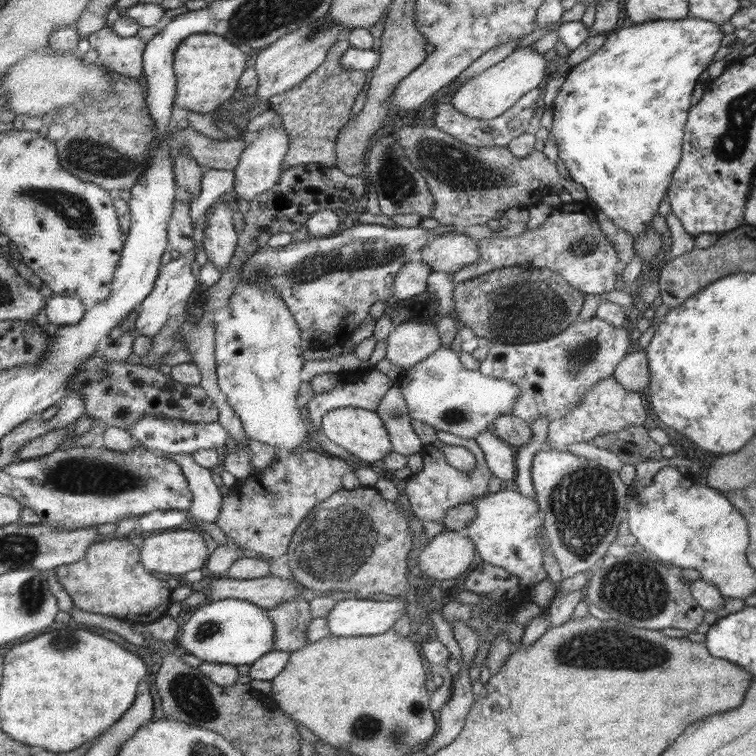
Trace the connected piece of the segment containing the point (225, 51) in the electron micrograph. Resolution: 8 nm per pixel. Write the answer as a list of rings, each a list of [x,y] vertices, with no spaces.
[[[196,34],[186,38],[177,46],[173,61],[176,74],[174,105],[190,112],[208,114],[213,112],[236,92],[238,78],[246,68],[246,54],[234,43],[214,34]]]

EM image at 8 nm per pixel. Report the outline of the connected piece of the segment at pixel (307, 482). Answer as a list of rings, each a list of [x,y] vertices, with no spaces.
[[[278,448],[276,458],[269,468],[263,472],[257,472],[248,476],[245,480],[237,480],[234,485],[228,488],[228,495],[225,496],[221,513],[216,518],[216,524],[224,532],[225,536],[238,544],[240,548],[254,550],[267,558],[276,560],[289,552],[290,541],[293,540],[293,533],[298,525],[310,515],[315,507],[322,502],[328,501],[338,490],[342,489],[343,478],[352,469],[344,460],[330,456],[326,457],[312,450],[283,450]]]

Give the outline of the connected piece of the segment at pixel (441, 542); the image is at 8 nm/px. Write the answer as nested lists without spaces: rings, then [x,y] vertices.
[[[444,530],[429,541],[420,556],[418,556],[418,560],[420,560],[418,562],[420,572],[424,577],[449,582],[456,579],[456,576],[464,574],[472,566],[472,560],[474,560],[474,542],[468,536],[466,538],[460,536],[460,531]]]

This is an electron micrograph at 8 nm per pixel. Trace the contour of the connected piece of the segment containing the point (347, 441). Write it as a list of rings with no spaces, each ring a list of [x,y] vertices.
[[[352,406],[336,408],[336,410],[330,410],[323,415],[321,429],[329,441],[341,446],[344,450],[348,450],[351,456],[360,459],[360,461],[376,464],[393,452],[388,428],[385,427],[384,420],[376,411],[352,408]]]

